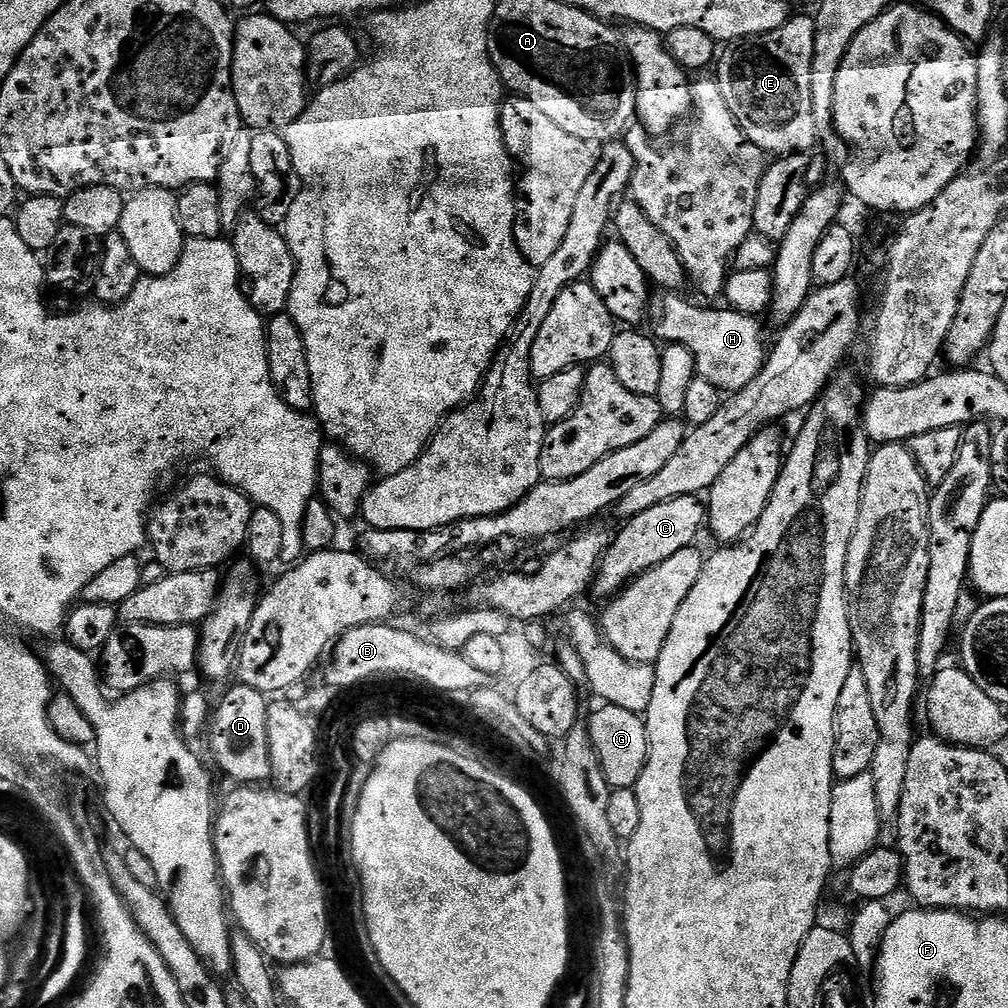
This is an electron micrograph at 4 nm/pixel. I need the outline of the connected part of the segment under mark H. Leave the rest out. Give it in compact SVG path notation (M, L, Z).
M668 294L661 302L660 309L656 312L656 325L650 329L651 335L657 341L668 344L684 344L696 359L696 371L708 382L714 382L714 386L720 388L721 393L731 394L741 392L764 368L766 359L766 344L764 348L764 332L760 329L761 321L755 316L747 316L741 312L733 312L720 308L699 308L688 300L683 300L683 295Z

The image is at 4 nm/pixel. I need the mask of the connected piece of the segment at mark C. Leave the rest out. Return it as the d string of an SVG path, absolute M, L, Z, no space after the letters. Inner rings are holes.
M683 496L670 502L658 502L650 510L642 510L634 518L623 521L624 529L613 535L612 545L600 559L600 568L592 582L591 591L600 596L615 597L624 591L637 576L650 571L654 566L674 558L678 550L693 547L697 543L696 535L706 524L706 504L700 496Z

